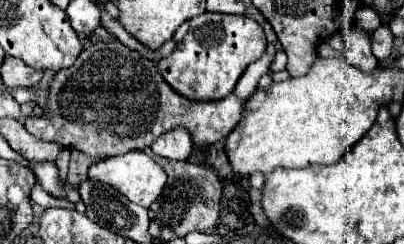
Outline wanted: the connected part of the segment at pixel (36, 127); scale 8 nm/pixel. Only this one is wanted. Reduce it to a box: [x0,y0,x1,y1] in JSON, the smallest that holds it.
[24,41,246,157]

